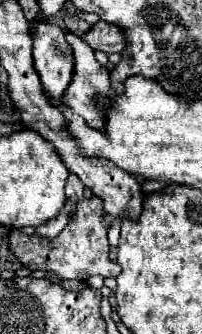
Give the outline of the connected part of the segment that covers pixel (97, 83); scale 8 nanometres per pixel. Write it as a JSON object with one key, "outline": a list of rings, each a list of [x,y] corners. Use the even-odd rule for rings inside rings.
{"outline":[[[67,34],[69,44],[73,44],[73,54],[77,60],[77,72],[73,76],[73,84],[69,84],[69,92],[65,92],[65,106],[83,116],[85,122],[95,128],[95,130],[105,130],[105,116],[107,116],[107,96],[109,96],[109,72],[105,66],[101,66],[95,60],[93,50],[77,36],[77,34]]]}

